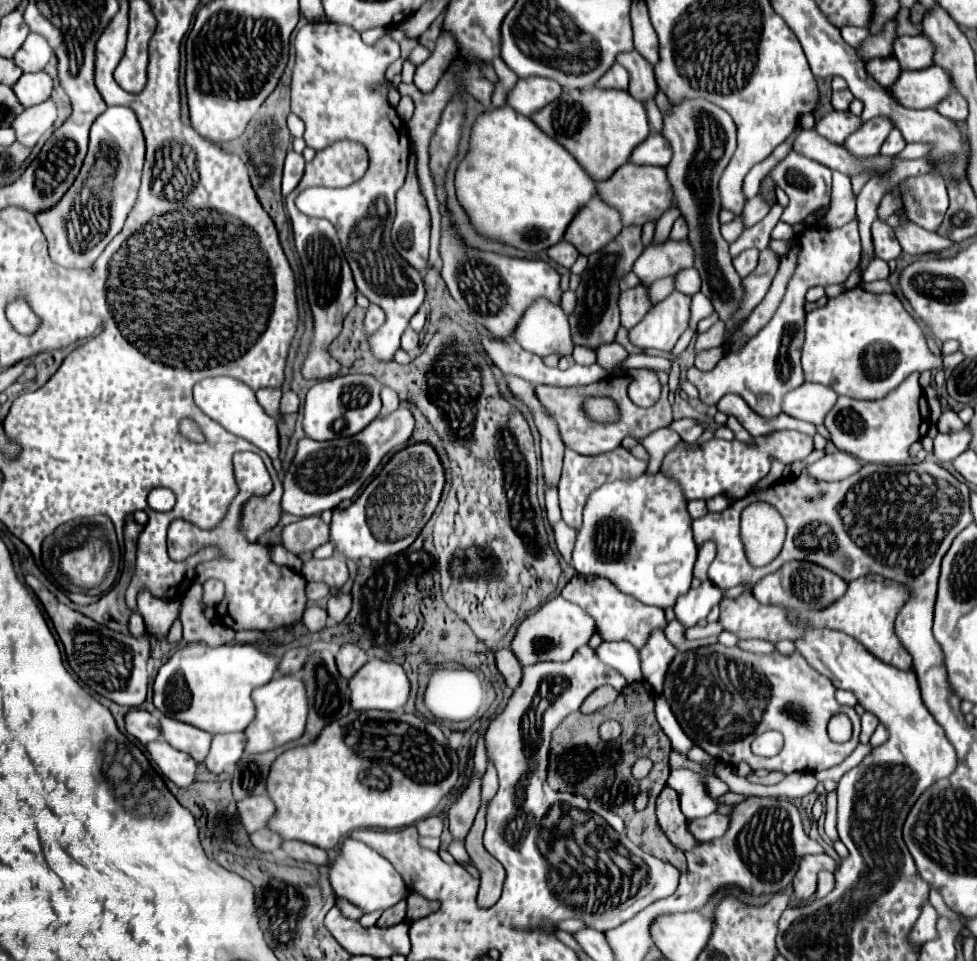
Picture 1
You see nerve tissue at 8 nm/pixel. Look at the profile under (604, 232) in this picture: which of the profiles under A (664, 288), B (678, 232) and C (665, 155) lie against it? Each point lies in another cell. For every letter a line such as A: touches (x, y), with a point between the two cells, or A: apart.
A: apart
B: apart
C: apart

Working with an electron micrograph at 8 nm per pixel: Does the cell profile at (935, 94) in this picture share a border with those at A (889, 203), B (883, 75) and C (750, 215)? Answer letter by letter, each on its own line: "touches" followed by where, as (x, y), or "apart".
A: apart
B: touches (895, 79)
C: apart

